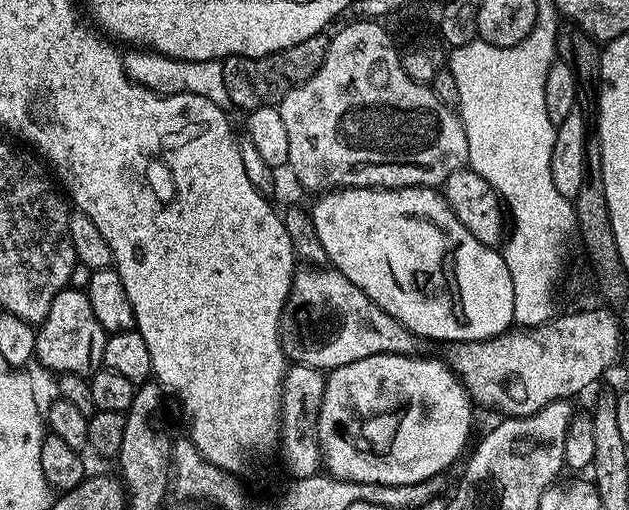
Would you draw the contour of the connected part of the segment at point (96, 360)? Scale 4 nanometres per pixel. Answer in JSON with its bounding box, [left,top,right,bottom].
[34,286,108,378]

